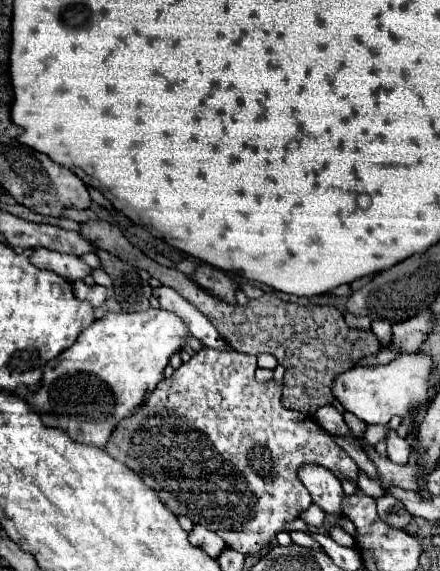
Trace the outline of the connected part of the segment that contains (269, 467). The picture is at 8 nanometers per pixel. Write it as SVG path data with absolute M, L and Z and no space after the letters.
M204 347L188 363L182 363L174 371L174 375L170 379L162 379L156 385L156 389L150 393L146 403L134 415L130 415L130 417L126 417L126 419L122 419L118 423L118 427L112 431L112 435L108 439L108 447L104 447L108 451L108 455L112 455L114 459L122 461L130 469L134 469L142 477L142 481L158 493L158 497L162 499L166 509L170 509L174 515L190 517L192 523L196 523L196 525L208 527L210 531L220 535L230 549L236 549L236 551L240 551L244 555L254 555L254 553L262 551L264 547L268 547L268 543L272 539L276 539L276 535L280 531L284 531L286 523L296 521L300 517L300 513L306 511L312 505L310 493L306 491L306 487L298 479L298 469L300 467L304 467L304 465L320 465L320 467L332 471L340 481L352 481L352 483L358 481L358 467L346 455L346 451L336 443L334 435L324 431L312 417L306 417L304 413L286 409L282 405L282 401L280 401L282 399L282 383L276 381L276 379L260 383L260 381L256 381L254 371L256 371L256 357L254 355L246 355L246 353L238 353L238 351L218 351L218 349Z

